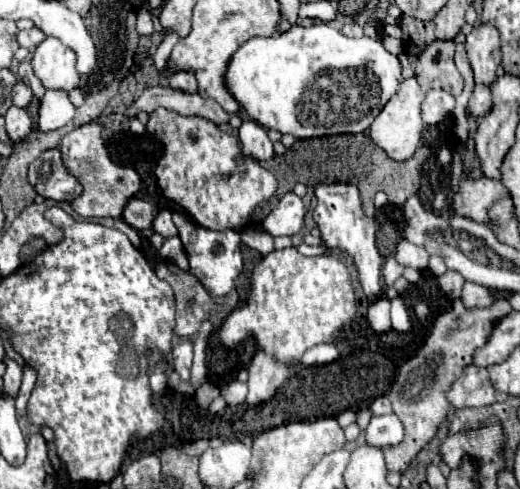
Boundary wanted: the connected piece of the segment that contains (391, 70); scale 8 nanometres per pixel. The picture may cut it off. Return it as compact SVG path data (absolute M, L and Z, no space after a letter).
M285 16L291 22L287 32L277 36L255 36L249 38L231 56L227 72L223 76L227 92L239 102L247 116L267 130L279 130L281 134L291 134L295 138L317 138L333 134L359 134L367 132L379 108L387 104L391 96L397 94L401 64L399 58L387 52L381 40L347 38L331 24L313 24L309 28L299 26L297 16Z

